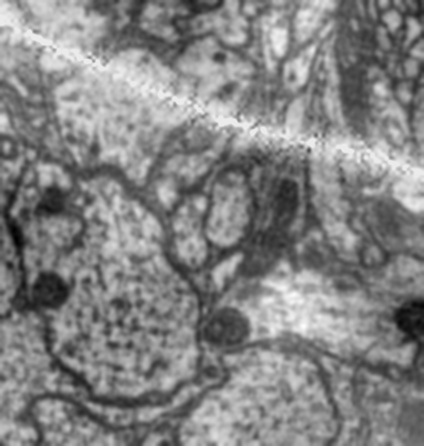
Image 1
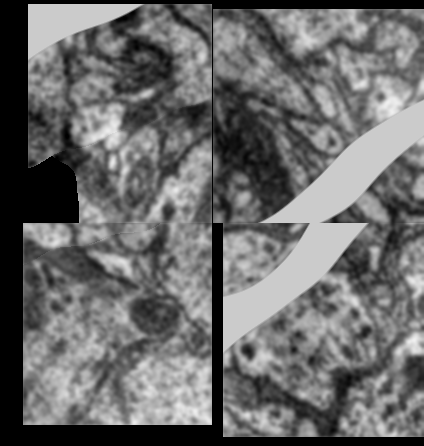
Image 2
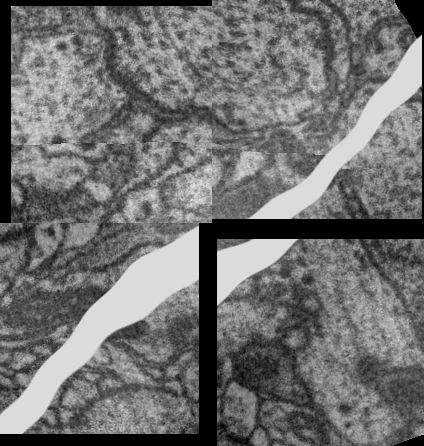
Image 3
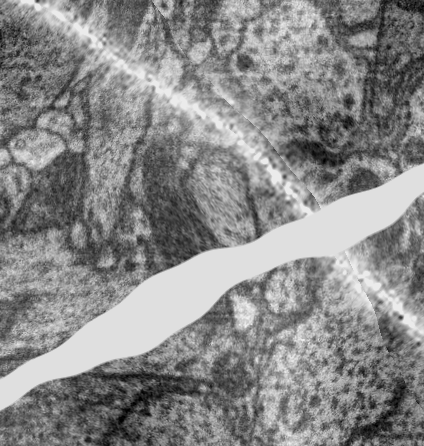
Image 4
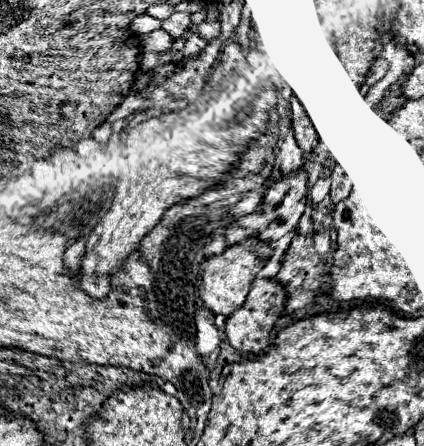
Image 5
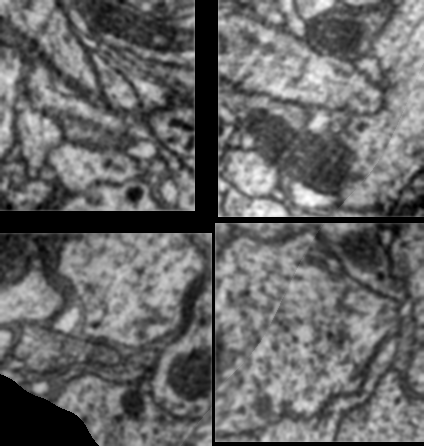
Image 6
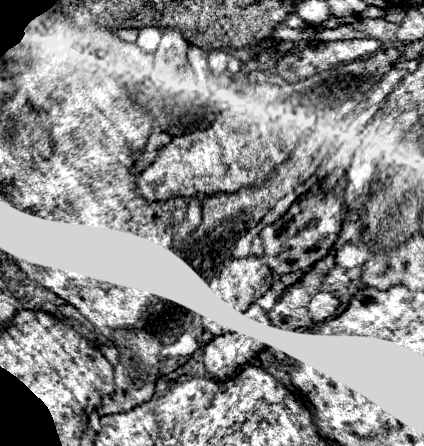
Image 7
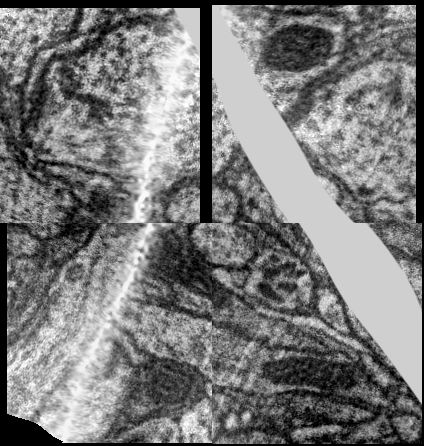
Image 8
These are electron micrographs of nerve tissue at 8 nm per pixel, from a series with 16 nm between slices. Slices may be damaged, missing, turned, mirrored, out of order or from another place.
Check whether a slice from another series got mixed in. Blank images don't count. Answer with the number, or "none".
none

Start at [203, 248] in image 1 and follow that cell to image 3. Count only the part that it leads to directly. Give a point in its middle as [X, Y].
[196, 138]

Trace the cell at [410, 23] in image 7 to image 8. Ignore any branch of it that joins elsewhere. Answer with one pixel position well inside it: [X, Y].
[408, 427]

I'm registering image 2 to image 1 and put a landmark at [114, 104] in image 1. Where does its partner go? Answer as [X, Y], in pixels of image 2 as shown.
[291, 316]

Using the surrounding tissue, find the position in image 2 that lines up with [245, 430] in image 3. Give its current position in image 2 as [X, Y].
[76, 138]

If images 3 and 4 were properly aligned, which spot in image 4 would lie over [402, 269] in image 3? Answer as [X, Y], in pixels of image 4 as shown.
[125, 393]

